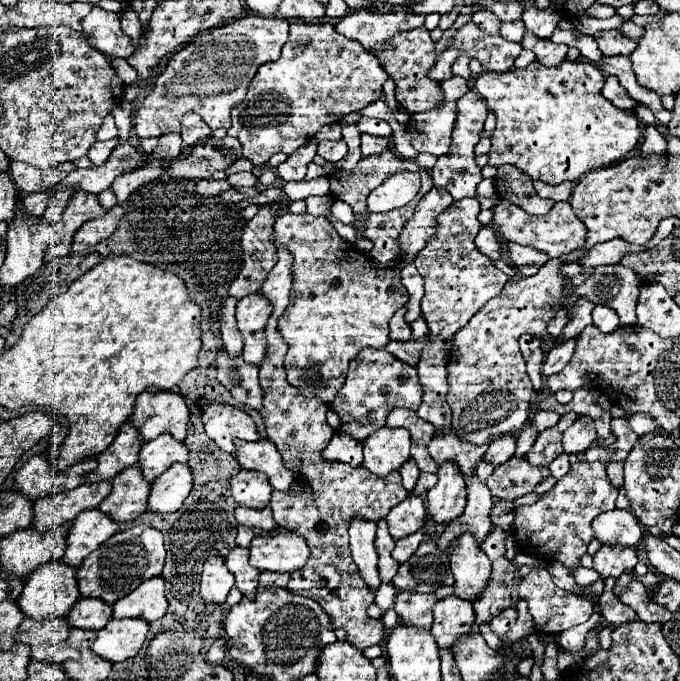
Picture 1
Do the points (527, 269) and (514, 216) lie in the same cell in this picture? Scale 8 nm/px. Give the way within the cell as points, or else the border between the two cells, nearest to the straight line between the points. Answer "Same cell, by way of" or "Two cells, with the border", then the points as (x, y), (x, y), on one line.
Two cells, with the border (504, 243), (514, 242), (519, 243), (523, 246), (534, 247), (534, 249), (539, 249), (540, 251), (547, 253), (547, 256), (550, 256), (551, 258)

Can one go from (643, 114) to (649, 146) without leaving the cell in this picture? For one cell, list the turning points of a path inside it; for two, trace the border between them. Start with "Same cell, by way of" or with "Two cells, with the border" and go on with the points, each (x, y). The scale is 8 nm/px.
Two cells, with the border (643, 126), (654, 126), (663, 136), (667, 137)

